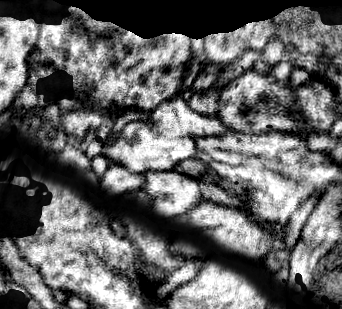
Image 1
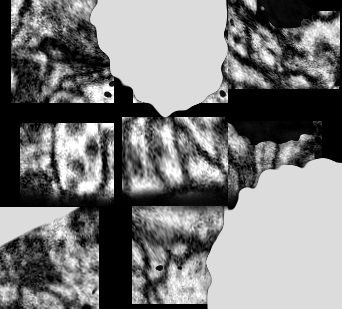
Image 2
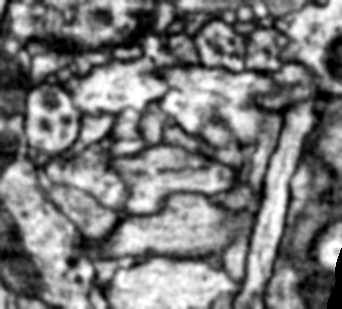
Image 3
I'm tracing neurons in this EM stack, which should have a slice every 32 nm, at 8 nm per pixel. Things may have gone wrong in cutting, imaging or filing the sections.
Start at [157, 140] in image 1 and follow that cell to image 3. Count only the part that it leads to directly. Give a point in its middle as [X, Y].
[107, 90]

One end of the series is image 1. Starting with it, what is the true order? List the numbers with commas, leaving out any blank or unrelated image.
1, 3, 2

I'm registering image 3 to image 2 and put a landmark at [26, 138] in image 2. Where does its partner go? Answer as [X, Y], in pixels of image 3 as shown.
[0, 101]

